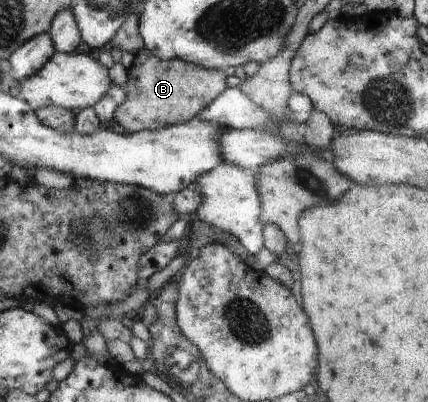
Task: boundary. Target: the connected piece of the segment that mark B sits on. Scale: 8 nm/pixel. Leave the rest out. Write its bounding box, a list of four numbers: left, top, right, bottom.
[114,47,226,133]

